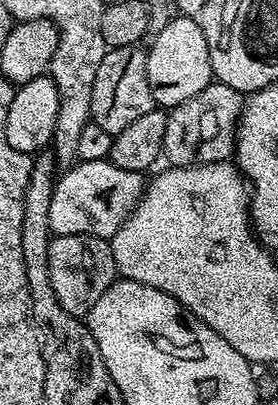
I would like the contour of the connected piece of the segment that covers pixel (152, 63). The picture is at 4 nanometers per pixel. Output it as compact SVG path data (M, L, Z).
M174 17L168 28L164 28L164 32L153 35L151 42L154 43L146 50L148 84L159 107L169 108L176 104L184 104L184 100L196 96L200 88L212 81L208 44L204 40L201 25L193 17Z

